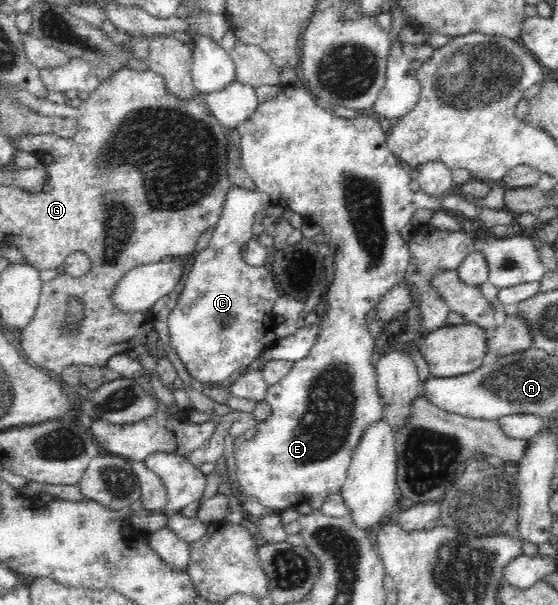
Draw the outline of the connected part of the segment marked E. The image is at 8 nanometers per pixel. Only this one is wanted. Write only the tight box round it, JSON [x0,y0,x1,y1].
[235,83,506,512]

